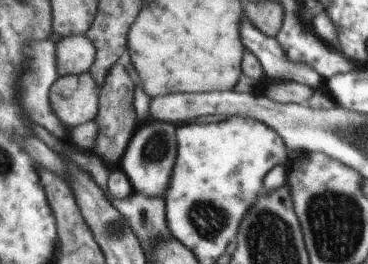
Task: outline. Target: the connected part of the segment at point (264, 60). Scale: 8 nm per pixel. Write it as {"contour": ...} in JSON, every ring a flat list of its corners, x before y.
{"contour":[[245,17,239,21,239,35,242,36,243,45,245,45,246,50,259,61,264,75,269,77,269,79,277,79,280,81,287,79,289,82,305,83,305,85,311,85,311,81,317,79,317,73,313,71,310,65,307,67,307,65,289,63,289,61,285,59,285,55,281,53,281,47,279,47,279,43,275,41,275,37,263,35,263,33,259,31,258,28,255,28]]}

